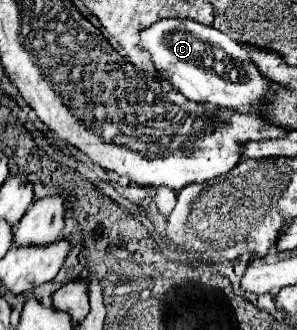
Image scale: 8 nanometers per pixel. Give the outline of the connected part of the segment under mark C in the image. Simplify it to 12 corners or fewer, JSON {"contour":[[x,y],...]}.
{"contour":[[194,20],[140,30],[162,86],[232,110],[272,96],[238,42]]}

